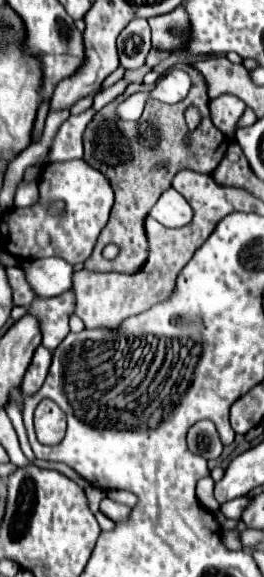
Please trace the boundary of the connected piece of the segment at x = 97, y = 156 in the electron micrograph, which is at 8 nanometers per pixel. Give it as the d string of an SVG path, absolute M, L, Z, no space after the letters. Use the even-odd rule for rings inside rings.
M179 64L179 68L185 68L185 72L191 76L191 90L185 100L177 104L163 104L159 100L149 98L143 110L143 116L137 122L125 122L117 116L117 106L127 100L131 94L141 90L151 90L145 84L129 84L121 96L117 96L113 102L109 102L105 108L101 108L91 124L87 126L87 132L83 134L85 144L85 156L83 160L97 168L101 174L105 174L115 190L115 206L111 210L111 218L107 226L103 228L95 252L91 258L87 258L85 268L95 272L137 272L143 266L143 260L147 258L147 236L145 236L145 216L155 206L159 196L171 188L171 180L181 170L195 170L201 174L213 174L213 170L219 166L227 152L227 136L223 136L215 124L211 122L211 110L209 110L209 96L207 96L207 82L203 80L203 74L197 72L191 64ZM197 106L201 110L201 124L189 132L185 124L185 108ZM107 244L121 246L121 252L115 260L103 258L103 248Z

